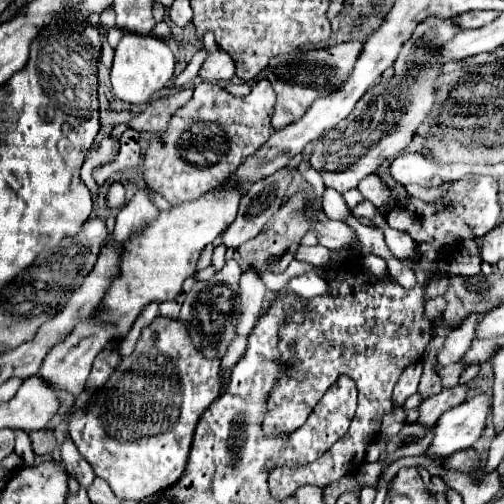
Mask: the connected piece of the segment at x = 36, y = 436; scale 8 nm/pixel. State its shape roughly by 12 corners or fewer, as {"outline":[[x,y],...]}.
{"outline":[[54,431],[30,433],[38,455],[50,453],[56,447]]}

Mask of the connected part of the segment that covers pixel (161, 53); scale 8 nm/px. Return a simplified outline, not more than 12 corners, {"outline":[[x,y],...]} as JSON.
{"outline":[[124,33],[110,69],[118,99],[144,105],[174,73],[166,41]]}

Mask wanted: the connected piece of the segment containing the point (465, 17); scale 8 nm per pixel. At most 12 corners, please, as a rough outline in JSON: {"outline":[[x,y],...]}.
{"outline":[[466,11],[456,19],[462,29],[482,27],[500,13]]}

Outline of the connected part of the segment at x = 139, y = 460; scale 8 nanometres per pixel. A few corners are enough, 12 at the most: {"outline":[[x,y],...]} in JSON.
{"outline":[[156,317],[70,437],[116,497],[184,473],[220,359]]}

